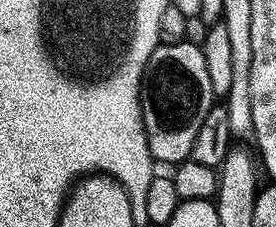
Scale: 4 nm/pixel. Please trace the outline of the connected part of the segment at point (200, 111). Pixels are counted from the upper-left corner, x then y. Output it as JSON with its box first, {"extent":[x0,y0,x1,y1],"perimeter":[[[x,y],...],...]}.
{"extent":[142,40,216,164],"perimeter":[[[179,40],[179,42],[163,41],[155,48],[150,57],[150,64],[146,67],[146,77],[142,83],[144,132],[148,136],[150,156],[155,163],[177,164],[187,161],[192,152],[192,144],[196,144],[200,124],[204,124],[204,116],[208,116],[208,112],[214,105],[216,105],[216,96],[212,92],[212,80],[208,80],[208,68],[204,68],[204,52],[201,46]]]}

